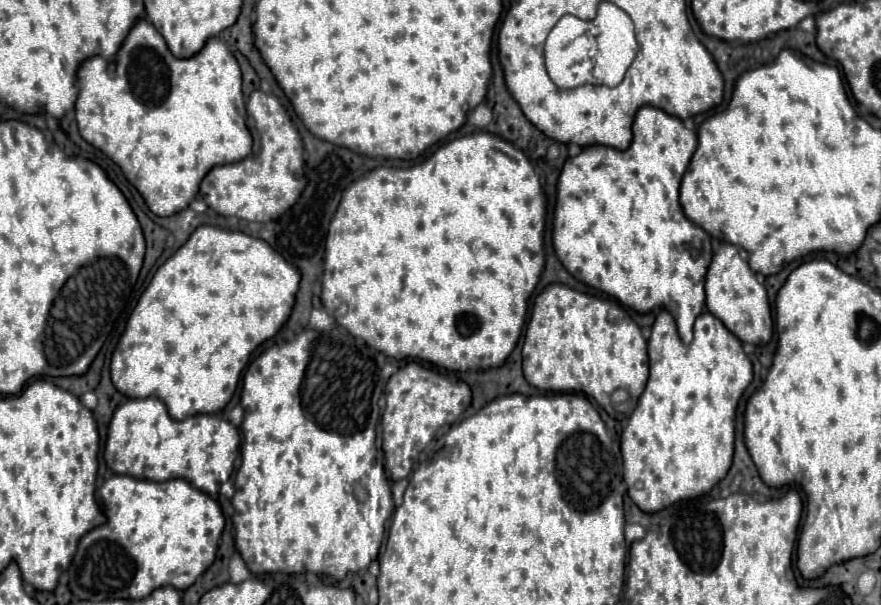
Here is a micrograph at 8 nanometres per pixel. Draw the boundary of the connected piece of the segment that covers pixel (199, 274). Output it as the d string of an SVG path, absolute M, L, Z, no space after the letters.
M199 225L191 233L187 243L183 247L179 247L155 271L151 283L147 285L147 289L139 297L137 307L129 315L125 331L123 331L115 351L113 351L113 357L111 357L111 381L113 381L115 389L119 393L131 397L131 399L141 399L141 397L161 399L165 403L169 415L173 419L177 419L177 421L181 421L181 419L185 419L189 415L197 415L197 413L219 413L229 403L229 399L233 397L233 393L237 389L237 383L239 383L239 375L247 367L249 357L255 351L255 347L259 347L263 341L273 337L281 329L281 325L287 321L287 317L291 315L291 309L293 309L293 303L295 303L295 293L299 289L299 279L301 279L299 271L293 265L289 265L275 249L271 249L263 239L249 237L249 235L241 233L241 231L223 231L223 229L217 229L217 227L211 227L211 225Z

